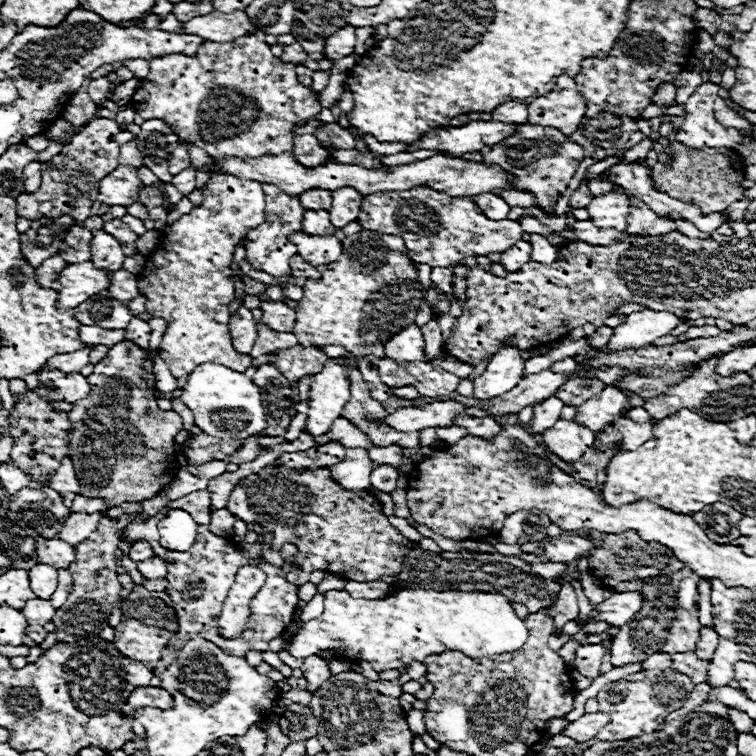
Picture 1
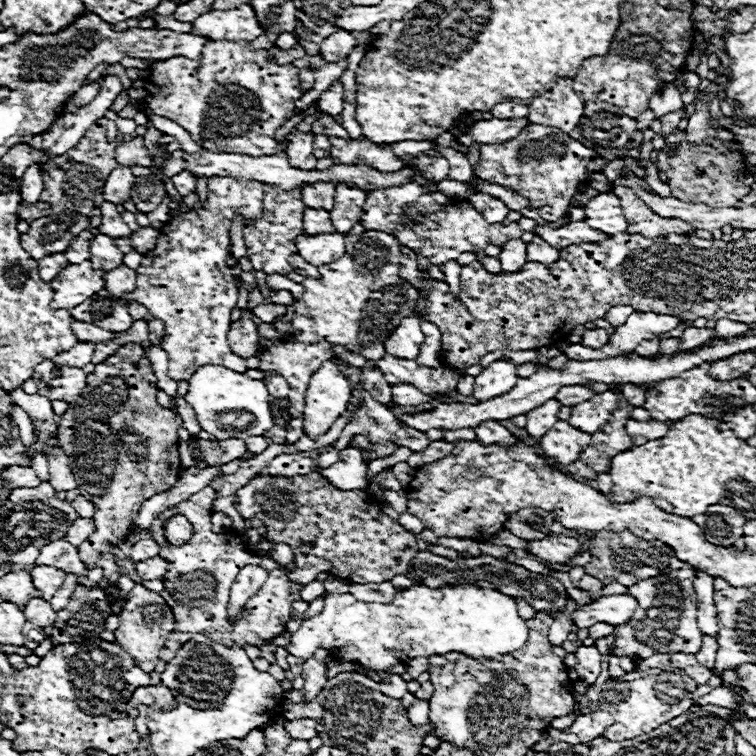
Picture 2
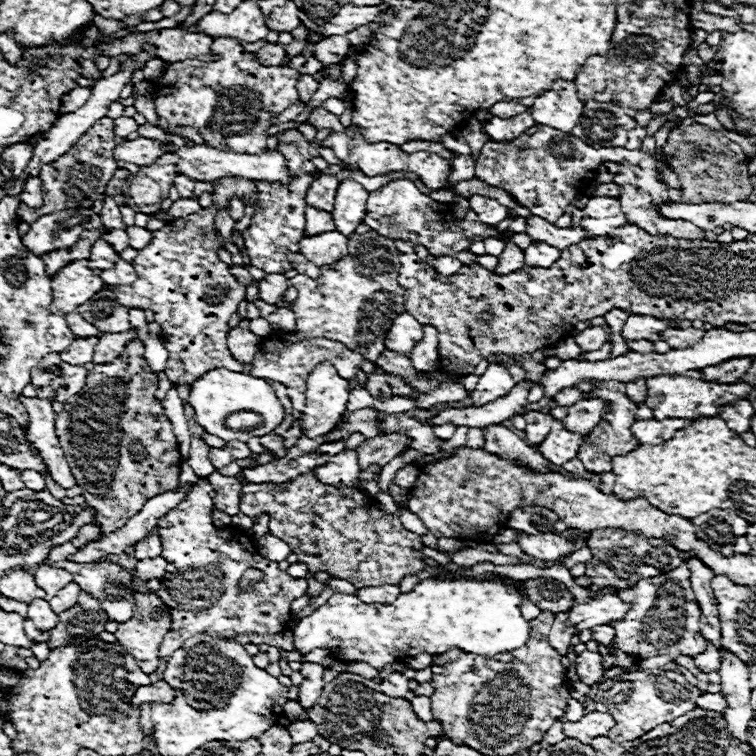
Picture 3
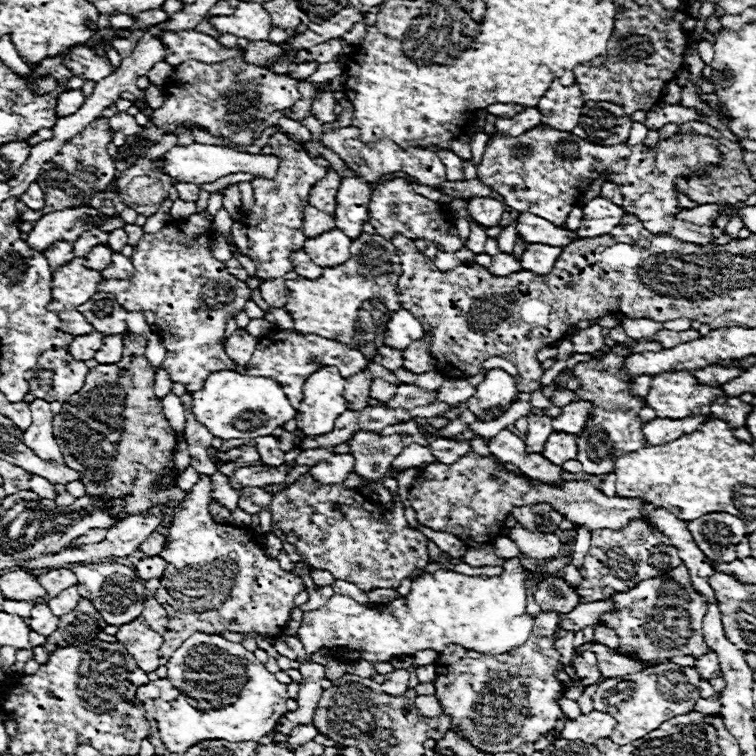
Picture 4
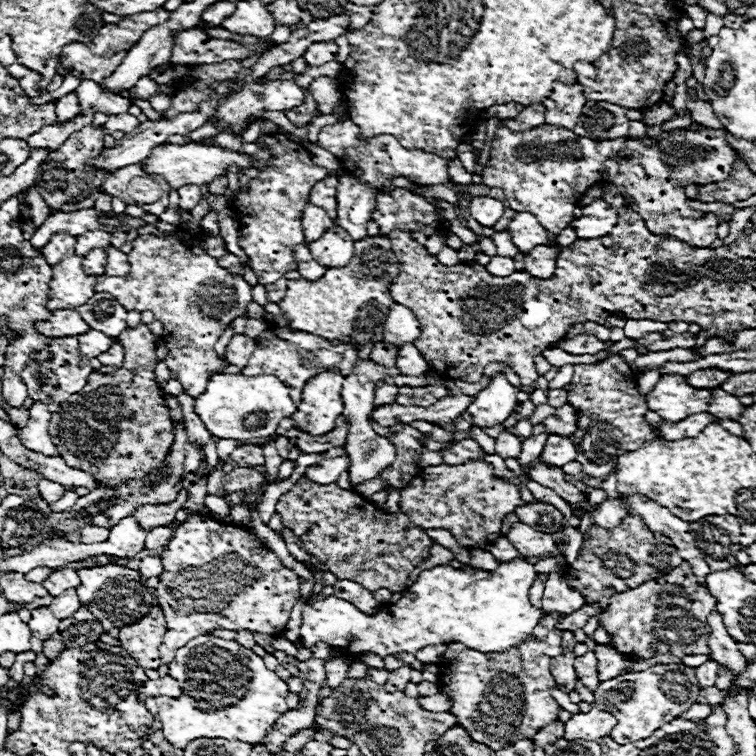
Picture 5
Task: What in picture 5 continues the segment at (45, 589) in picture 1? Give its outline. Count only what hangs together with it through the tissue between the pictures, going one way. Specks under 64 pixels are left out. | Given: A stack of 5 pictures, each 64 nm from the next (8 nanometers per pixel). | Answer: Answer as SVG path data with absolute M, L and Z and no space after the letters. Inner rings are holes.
M60 568L60 570L52 572L42 582L42 586L48 590L50 596L58 596L58 594L62 594L68 588L76 588L78 584L80 584L80 578L78 578L76 570L72 570L72 568Z

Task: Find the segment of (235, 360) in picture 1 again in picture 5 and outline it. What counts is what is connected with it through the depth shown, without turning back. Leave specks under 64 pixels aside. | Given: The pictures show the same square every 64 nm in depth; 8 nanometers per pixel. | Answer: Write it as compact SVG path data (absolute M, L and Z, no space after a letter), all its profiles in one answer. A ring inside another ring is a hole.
M178 228L170 236L138 236L132 242L128 262L132 272L126 278L98 276L96 292L112 294L126 310L152 310L156 320L162 322L162 340L168 348L164 364L170 370L170 378L184 386L184 392L196 398L206 390L206 382L212 372L222 372L228 362L214 352L216 340L226 326L246 314L246 306L252 302L252 286L226 268L218 266L216 258L208 256L202 248L202 230Z

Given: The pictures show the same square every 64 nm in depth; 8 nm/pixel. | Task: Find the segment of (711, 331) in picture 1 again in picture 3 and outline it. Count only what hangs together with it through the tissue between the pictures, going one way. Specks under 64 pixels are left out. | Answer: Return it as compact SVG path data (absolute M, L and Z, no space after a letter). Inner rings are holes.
M686 328L686 330L666 330L662 332L662 340L666 340L672 348L686 348L686 346L694 346L694 342L698 342L700 338L704 338L704 330L698 328Z

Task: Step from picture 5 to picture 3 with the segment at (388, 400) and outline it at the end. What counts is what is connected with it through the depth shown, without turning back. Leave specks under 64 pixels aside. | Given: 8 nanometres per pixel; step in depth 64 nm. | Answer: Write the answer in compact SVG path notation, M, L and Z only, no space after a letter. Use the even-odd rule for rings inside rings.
M380 368L374 374L368 374L366 376L366 386L364 388L370 392L370 396L374 396L378 400L392 398L392 388L384 380L384 372L380 372Z

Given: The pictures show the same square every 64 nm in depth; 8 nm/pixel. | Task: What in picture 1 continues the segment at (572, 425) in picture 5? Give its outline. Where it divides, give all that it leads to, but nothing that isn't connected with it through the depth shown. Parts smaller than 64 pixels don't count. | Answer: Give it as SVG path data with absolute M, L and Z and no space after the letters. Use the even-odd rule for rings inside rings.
M606 386L602 394L586 400L582 406L576 408L576 420L596 432L630 408L632 406L628 404L628 396L624 394L624 390L616 386Z

